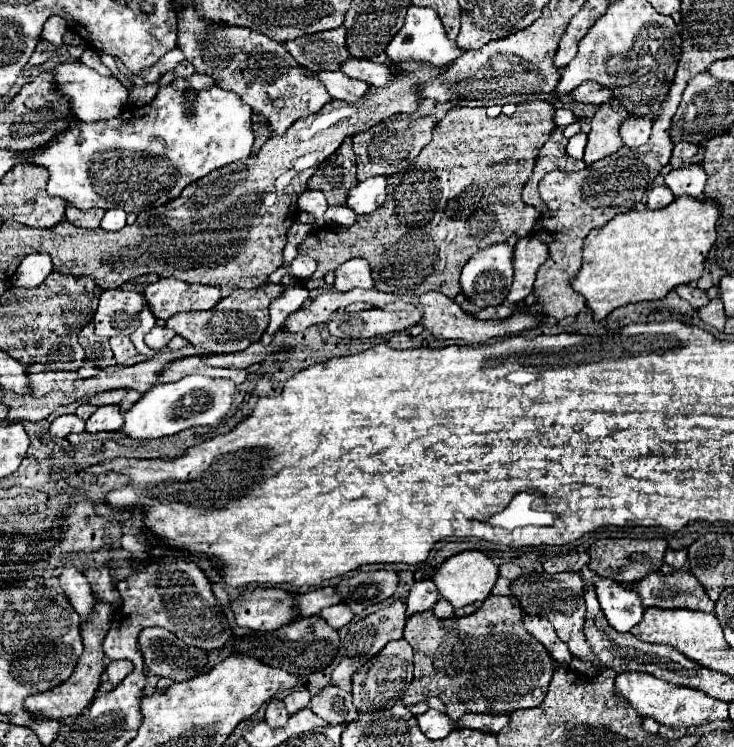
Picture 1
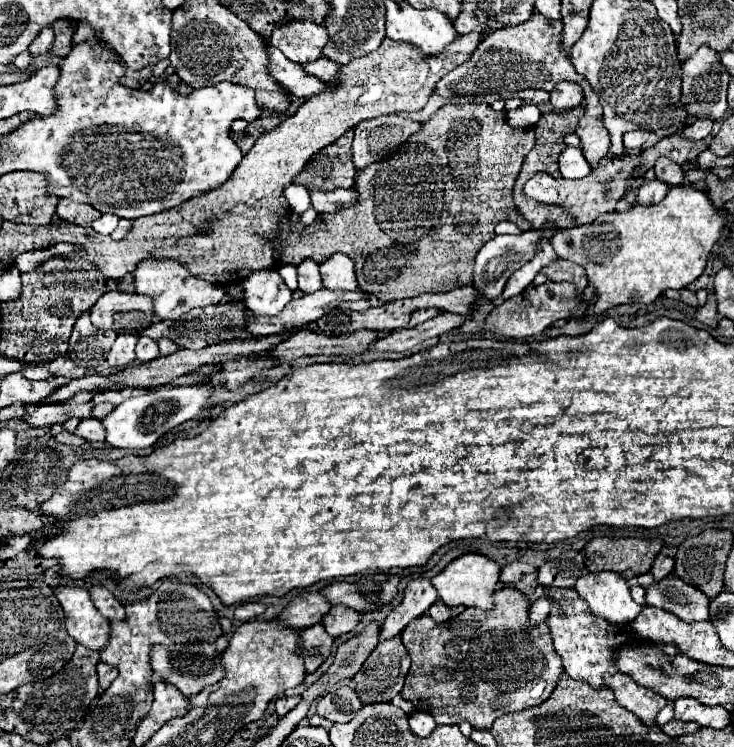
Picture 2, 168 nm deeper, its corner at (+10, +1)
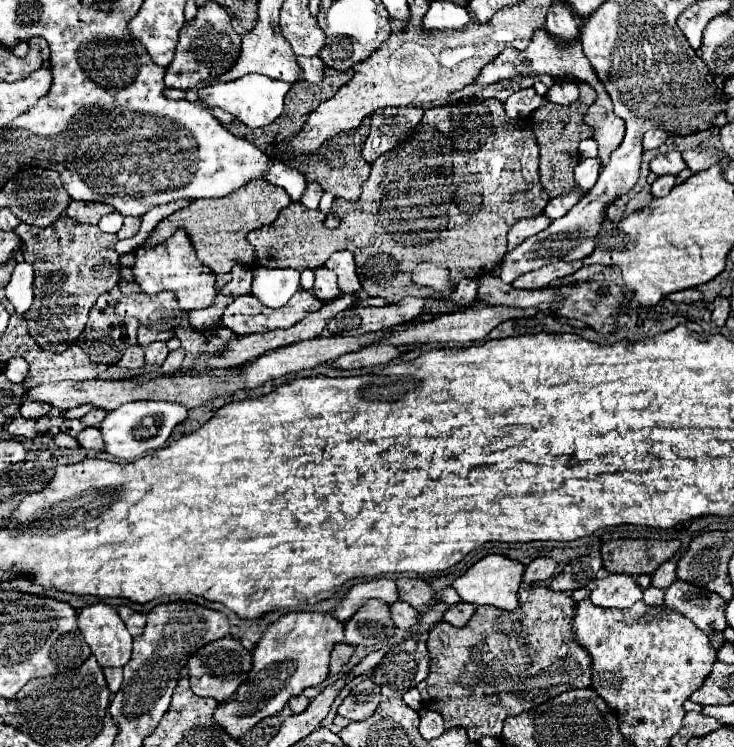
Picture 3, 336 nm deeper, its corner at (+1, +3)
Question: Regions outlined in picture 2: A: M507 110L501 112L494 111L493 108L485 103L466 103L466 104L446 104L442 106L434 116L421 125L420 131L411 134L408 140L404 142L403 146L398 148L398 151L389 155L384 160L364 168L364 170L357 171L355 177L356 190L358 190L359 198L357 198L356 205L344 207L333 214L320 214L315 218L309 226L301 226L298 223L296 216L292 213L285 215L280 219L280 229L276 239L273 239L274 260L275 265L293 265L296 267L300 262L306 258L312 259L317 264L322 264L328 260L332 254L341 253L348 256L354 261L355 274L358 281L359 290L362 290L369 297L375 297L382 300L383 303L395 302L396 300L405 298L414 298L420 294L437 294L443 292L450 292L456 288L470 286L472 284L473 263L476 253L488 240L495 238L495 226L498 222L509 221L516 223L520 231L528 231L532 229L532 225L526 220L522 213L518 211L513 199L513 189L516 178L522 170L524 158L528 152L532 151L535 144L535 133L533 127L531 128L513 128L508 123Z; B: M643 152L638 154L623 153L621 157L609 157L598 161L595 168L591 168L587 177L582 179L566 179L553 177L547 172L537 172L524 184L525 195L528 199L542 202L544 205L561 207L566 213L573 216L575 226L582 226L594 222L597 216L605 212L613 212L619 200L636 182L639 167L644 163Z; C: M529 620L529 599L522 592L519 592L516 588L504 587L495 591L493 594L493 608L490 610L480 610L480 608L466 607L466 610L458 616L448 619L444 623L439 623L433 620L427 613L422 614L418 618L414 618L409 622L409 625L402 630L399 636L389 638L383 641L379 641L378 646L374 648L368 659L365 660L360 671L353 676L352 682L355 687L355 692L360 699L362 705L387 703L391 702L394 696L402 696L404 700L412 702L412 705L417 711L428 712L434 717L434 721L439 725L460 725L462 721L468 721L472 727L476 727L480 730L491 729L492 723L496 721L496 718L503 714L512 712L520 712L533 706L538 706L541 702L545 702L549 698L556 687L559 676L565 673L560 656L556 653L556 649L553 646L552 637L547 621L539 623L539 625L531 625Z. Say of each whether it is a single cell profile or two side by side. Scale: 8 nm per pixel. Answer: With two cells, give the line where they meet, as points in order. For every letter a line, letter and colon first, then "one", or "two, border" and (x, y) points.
A: one
B: one
C: two, border (399, 635), (410, 658), (410, 665), (399, 694)

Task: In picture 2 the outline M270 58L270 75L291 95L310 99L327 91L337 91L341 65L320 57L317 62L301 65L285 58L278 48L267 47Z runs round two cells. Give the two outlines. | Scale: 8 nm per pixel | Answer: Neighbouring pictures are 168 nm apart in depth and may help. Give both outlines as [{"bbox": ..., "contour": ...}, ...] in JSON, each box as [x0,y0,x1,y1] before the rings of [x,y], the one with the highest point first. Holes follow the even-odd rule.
[{"bbox":[267,45,338,99],"contour":[[[268,45],[267,51],[270,58],[270,75],[291,95],[310,99],[326,94],[327,91],[338,90],[337,83],[320,81],[320,78],[305,70],[303,65],[285,58],[278,48]]]},{"bbox":[303,57,341,83],"contour":[[[320,57],[317,62],[305,64],[303,67],[313,76],[320,78],[320,81],[339,83],[341,65],[330,58]]]}]

